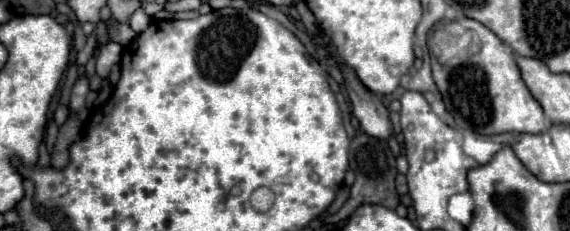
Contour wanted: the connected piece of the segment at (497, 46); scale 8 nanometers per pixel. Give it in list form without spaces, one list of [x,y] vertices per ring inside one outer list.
[[[462,18],[458,20],[464,28],[470,28],[480,38],[480,52],[462,66],[448,66],[448,64],[432,64],[434,68],[434,82],[442,94],[446,110],[454,116],[456,126],[462,130],[474,130],[478,134],[502,134],[502,132],[520,132],[520,134],[542,134],[550,128],[550,122],[544,118],[542,106],[534,100],[530,90],[526,88],[520,68],[516,64],[514,52],[496,38],[492,30],[484,24]]]

